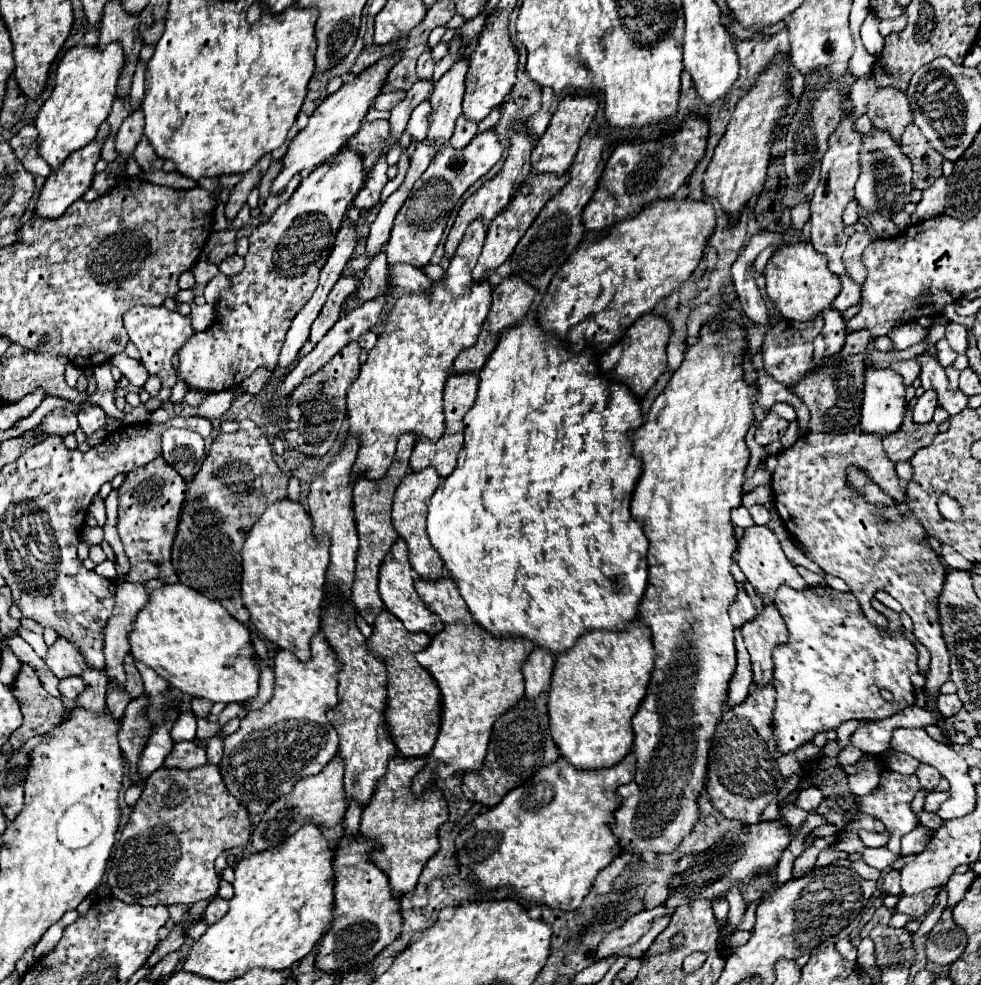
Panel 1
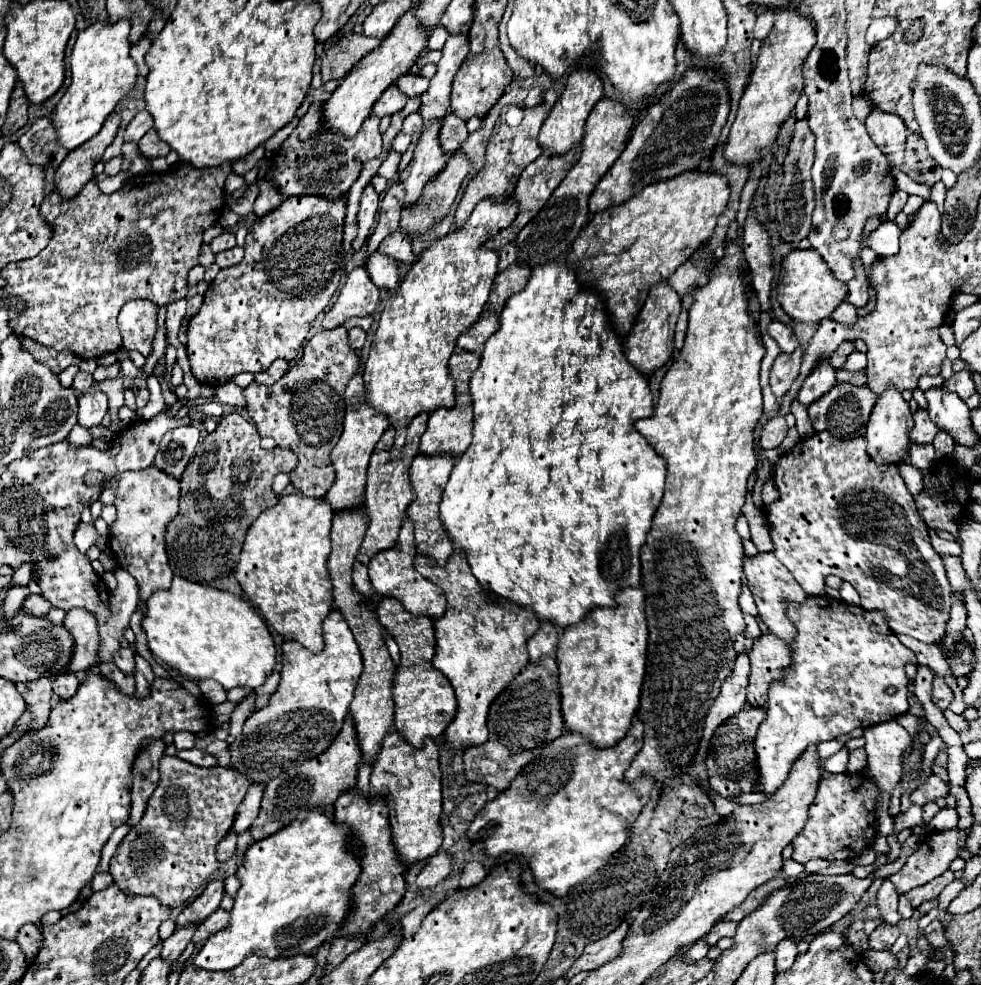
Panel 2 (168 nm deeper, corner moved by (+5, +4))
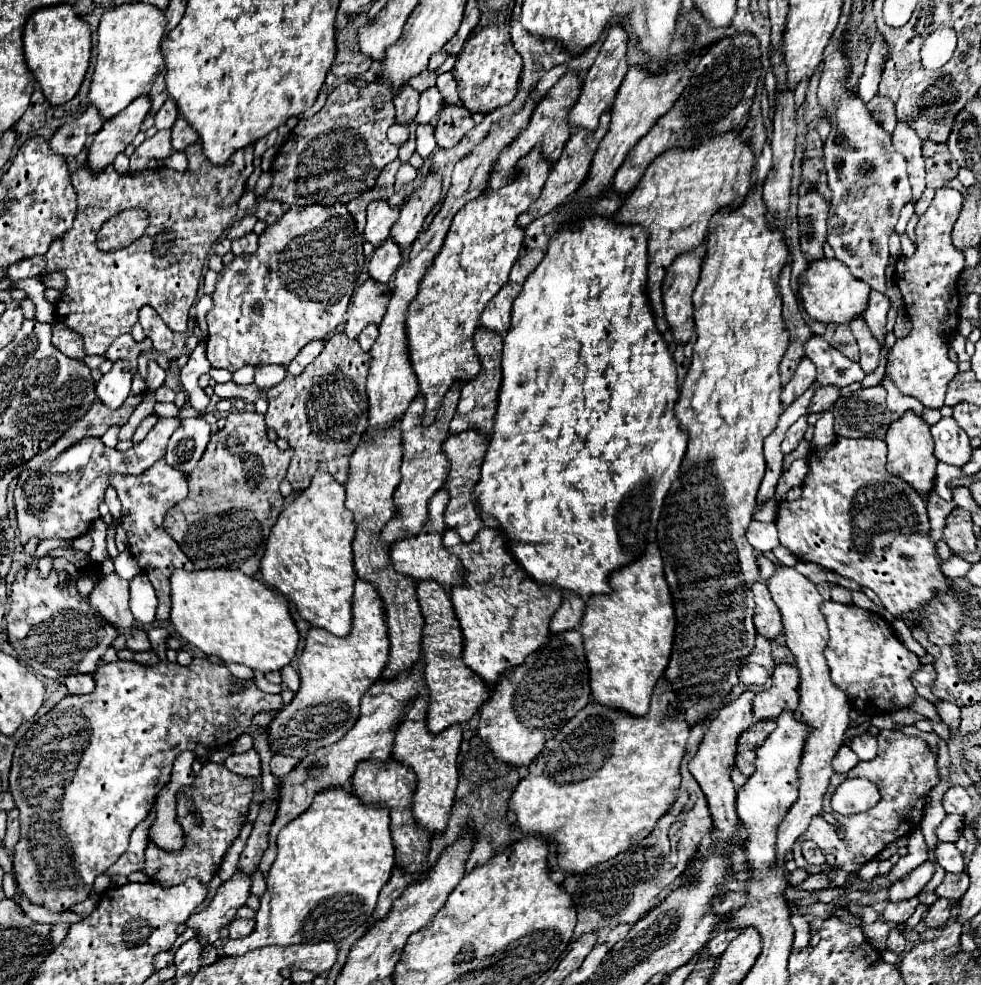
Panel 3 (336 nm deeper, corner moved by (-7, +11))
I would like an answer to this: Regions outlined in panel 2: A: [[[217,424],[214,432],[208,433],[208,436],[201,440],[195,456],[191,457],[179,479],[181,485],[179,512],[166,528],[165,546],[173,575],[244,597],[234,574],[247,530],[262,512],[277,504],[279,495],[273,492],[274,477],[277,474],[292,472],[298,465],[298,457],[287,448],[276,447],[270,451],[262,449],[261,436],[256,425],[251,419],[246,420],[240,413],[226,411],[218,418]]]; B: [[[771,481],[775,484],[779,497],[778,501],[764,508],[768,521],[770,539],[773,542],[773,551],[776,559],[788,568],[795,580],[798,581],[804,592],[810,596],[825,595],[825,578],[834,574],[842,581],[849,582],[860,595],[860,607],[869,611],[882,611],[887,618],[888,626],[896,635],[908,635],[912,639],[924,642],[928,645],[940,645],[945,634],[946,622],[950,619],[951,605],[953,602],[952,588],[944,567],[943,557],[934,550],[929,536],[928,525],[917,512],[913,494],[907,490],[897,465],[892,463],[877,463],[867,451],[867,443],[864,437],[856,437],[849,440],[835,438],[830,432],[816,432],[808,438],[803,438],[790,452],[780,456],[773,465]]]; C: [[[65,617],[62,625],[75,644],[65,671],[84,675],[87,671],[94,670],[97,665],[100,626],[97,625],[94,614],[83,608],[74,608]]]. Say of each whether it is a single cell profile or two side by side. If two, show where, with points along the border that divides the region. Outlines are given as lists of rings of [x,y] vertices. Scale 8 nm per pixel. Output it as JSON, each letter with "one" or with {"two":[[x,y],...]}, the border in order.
{"A":"one","B":"one","C":"one"}

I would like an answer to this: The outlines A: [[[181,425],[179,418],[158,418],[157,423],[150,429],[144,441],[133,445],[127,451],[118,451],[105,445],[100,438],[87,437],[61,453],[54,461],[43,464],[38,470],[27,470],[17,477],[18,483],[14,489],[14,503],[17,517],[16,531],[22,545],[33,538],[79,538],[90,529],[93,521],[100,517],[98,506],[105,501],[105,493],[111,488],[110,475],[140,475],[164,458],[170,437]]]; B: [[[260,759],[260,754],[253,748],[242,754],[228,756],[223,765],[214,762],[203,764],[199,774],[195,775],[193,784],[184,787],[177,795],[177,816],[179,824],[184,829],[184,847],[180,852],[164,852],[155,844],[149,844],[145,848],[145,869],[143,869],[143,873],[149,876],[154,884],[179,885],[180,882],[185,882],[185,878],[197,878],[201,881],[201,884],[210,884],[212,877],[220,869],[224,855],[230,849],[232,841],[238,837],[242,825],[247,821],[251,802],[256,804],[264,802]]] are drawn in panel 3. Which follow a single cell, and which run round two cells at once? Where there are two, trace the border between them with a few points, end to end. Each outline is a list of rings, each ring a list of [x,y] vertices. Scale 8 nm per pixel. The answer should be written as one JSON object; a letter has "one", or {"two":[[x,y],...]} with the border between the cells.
{"A":"one","B":{"two":[[223,765],[232,772],[246,776],[252,781],[253,801]]}}

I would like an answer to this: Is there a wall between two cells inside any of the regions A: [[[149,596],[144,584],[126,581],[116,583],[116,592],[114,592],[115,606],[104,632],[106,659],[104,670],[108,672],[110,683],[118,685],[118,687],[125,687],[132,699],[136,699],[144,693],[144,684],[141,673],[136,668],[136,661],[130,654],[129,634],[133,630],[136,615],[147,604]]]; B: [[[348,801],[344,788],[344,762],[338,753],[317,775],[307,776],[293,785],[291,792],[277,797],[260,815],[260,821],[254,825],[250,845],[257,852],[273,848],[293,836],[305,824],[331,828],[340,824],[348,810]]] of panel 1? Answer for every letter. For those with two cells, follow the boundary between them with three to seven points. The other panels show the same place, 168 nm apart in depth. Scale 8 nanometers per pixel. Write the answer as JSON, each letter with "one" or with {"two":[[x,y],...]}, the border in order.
{"A":{"two":[[129,653],[122,661],[125,675],[124,686]]},"B":"one"}

